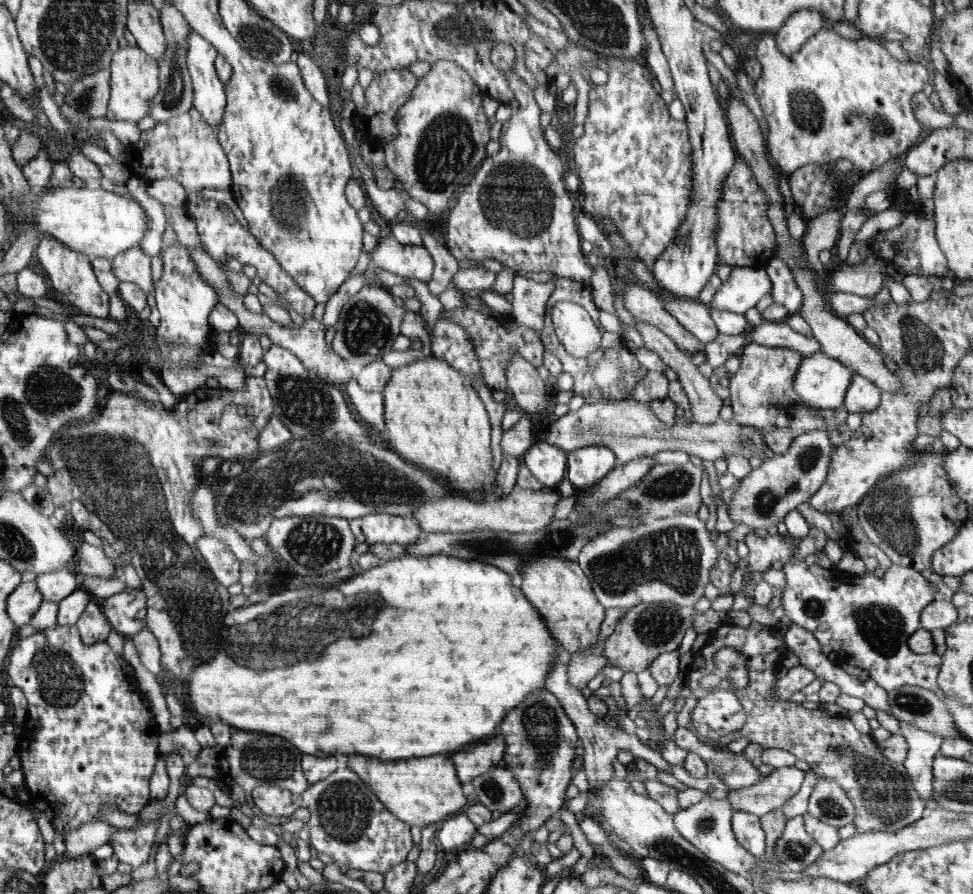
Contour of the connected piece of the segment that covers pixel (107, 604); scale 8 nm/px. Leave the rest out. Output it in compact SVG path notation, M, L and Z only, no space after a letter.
M125 587L121 593L100 601L111 629L125 638L132 638L145 628L147 596L140 589Z

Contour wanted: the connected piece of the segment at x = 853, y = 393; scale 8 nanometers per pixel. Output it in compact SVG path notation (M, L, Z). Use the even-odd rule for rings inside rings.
M853 373L851 385L844 397L844 408L848 413L867 413L877 409L881 403L882 391L864 375Z

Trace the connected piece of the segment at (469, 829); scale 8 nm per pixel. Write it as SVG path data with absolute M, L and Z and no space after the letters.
M458 813L439 825L437 839L449 855L459 852L478 833L477 826L466 816L466 813Z

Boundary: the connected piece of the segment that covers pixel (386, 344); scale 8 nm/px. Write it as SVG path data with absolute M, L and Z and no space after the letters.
M379 283L362 287L344 304L339 314L339 320L335 326L336 332L331 343L334 352L337 352L354 368L382 360L387 352L393 350L392 344L400 334L400 325L405 312L420 311L421 303L416 296L404 302L403 306L398 307L392 294Z

